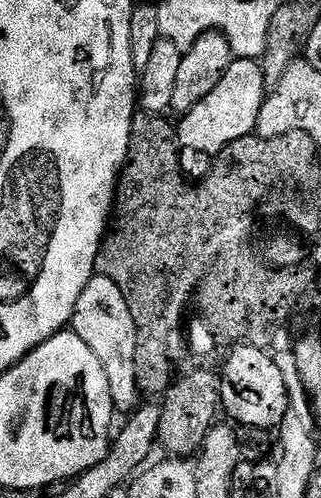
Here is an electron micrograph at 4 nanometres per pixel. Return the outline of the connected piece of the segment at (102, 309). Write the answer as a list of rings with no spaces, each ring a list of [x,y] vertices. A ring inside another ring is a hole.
[[[95,276],[90,279],[84,292],[80,292],[80,300],[76,300],[72,319],[72,333],[80,336],[80,340],[92,348],[96,360],[100,360],[100,368],[104,368],[104,376],[108,376],[108,392],[112,392],[115,411],[133,412],[139,409],[140,391],[136,384],[138,329],[124,300],[124,292],[120,292],[112,280]]]

